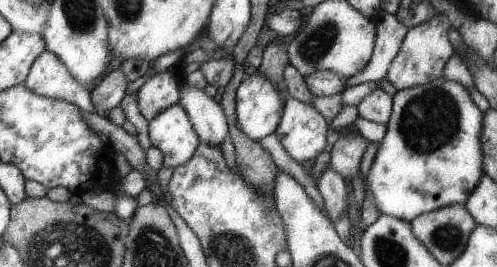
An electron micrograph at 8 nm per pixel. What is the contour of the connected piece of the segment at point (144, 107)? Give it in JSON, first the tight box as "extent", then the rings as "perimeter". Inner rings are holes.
{"extent":[136,70,180,120],"perimeter":[[[169,70],[151,75],[136,91],[139,114],[151,120],[180,100],[179,84]]]}

